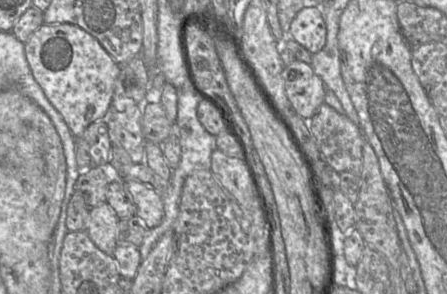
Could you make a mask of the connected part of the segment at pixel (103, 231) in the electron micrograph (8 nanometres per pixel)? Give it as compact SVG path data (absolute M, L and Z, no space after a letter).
M107 202L92 207L86 232L93 243L107 255L112 255L118 241L119 218Z

